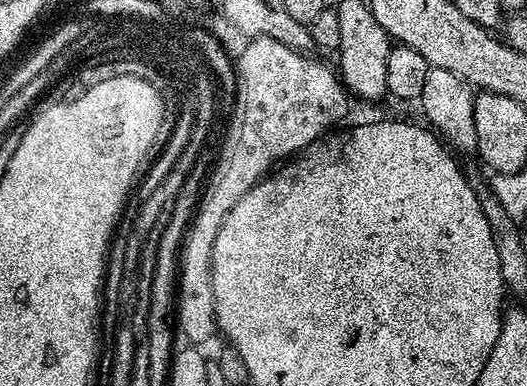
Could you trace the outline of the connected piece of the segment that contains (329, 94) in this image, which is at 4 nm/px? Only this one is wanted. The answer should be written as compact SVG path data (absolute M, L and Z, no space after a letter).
M252 37L246 43L248 45L240 51L239 59L237 57L234 62L235 110L226 126L231 131L231 141L227 141L227 199L225 203L217 203L217 217L209 217L209 227L211 223L215 225L221 213L228 216L240 199L276 166L302 153L320 137L332 132L338 126L335 124L347 113L349 93L332 66L330 69L325 62L306 57L306 52L285 47L285 43L277 43L277 39Z

